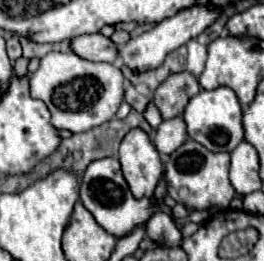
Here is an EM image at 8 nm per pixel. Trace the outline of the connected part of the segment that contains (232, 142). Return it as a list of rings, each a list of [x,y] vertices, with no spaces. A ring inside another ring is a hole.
[[[216,88],[216,90],[200,90],[182,116],[188,126],[188,136],[200,144],[204,144],[212,152],[232,152],[244,140],[244,126],[242,126],[242,108],[236,94],[230,88]]]

